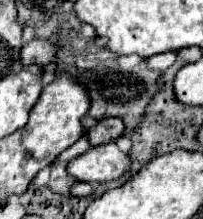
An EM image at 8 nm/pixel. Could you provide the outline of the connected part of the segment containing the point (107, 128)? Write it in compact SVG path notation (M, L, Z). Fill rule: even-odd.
M102 118L102 120L98 120L96 126L92 126L86 132L90 138L90 146L98 146L98 144L114 142L124 132L124 126L122 126L120 118Z

